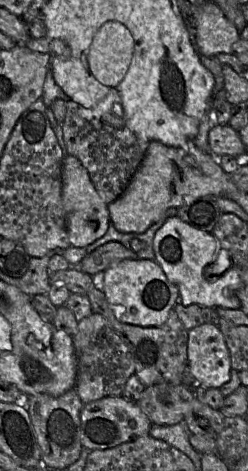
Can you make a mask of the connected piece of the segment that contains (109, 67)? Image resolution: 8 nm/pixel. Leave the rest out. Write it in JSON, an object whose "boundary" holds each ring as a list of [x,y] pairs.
{"boundary":[[[111,20],[105,22],[96,36],[99,36],[98,43],[93,44],[87,53],[89,70],[92,75],[104,86],[116,87],[124,79],[134,54],[134,39],[128,28],[119,21]]]}

